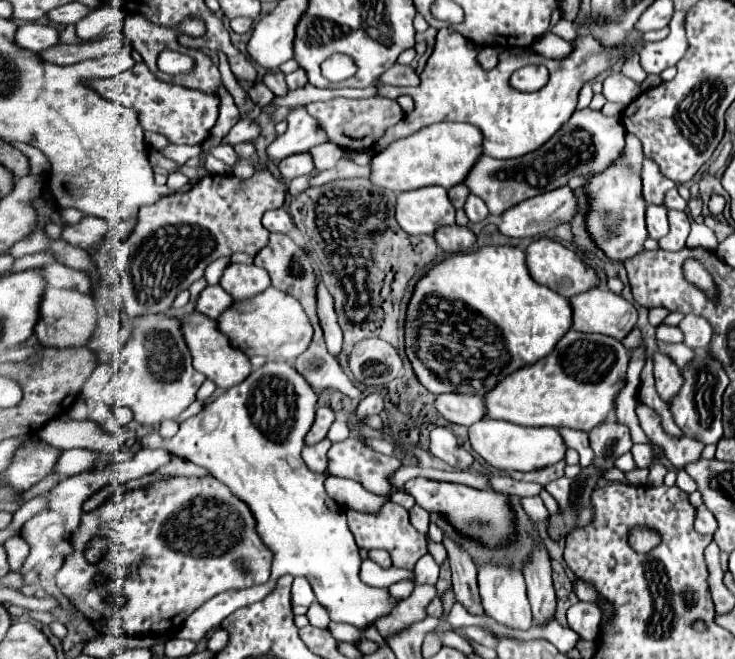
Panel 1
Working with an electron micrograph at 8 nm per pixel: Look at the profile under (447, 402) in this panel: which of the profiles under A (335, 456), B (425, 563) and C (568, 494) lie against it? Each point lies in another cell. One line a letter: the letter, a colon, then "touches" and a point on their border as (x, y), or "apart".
A: apart
B: apart
C: apart

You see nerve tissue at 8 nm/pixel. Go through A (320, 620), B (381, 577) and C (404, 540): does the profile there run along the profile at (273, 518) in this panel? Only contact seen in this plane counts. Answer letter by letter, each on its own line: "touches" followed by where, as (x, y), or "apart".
A: touches (324, 609)
B: touches (365, 582)
C: touches (350, 530)

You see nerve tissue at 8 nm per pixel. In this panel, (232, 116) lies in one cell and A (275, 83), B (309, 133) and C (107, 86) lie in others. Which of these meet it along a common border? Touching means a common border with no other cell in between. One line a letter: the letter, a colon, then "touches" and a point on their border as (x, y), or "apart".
A: apart
B: apart
C: touches (216, 119)

